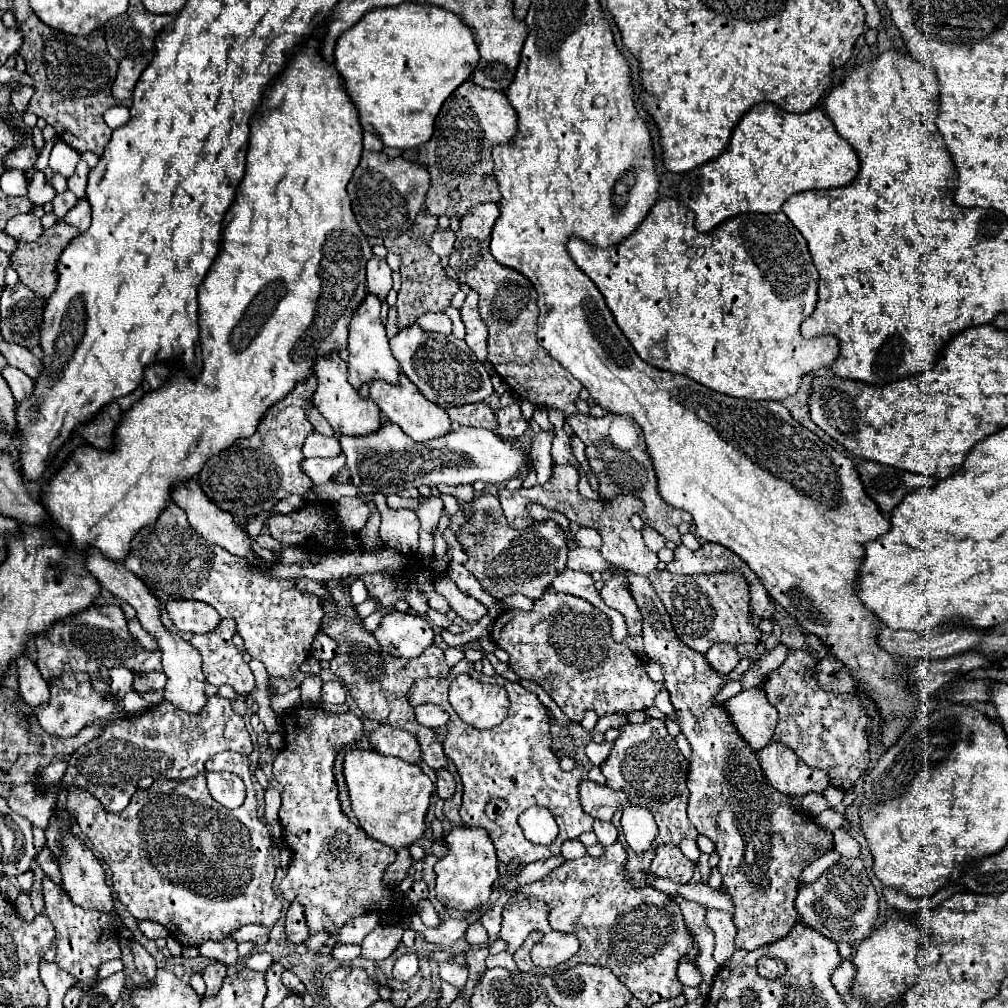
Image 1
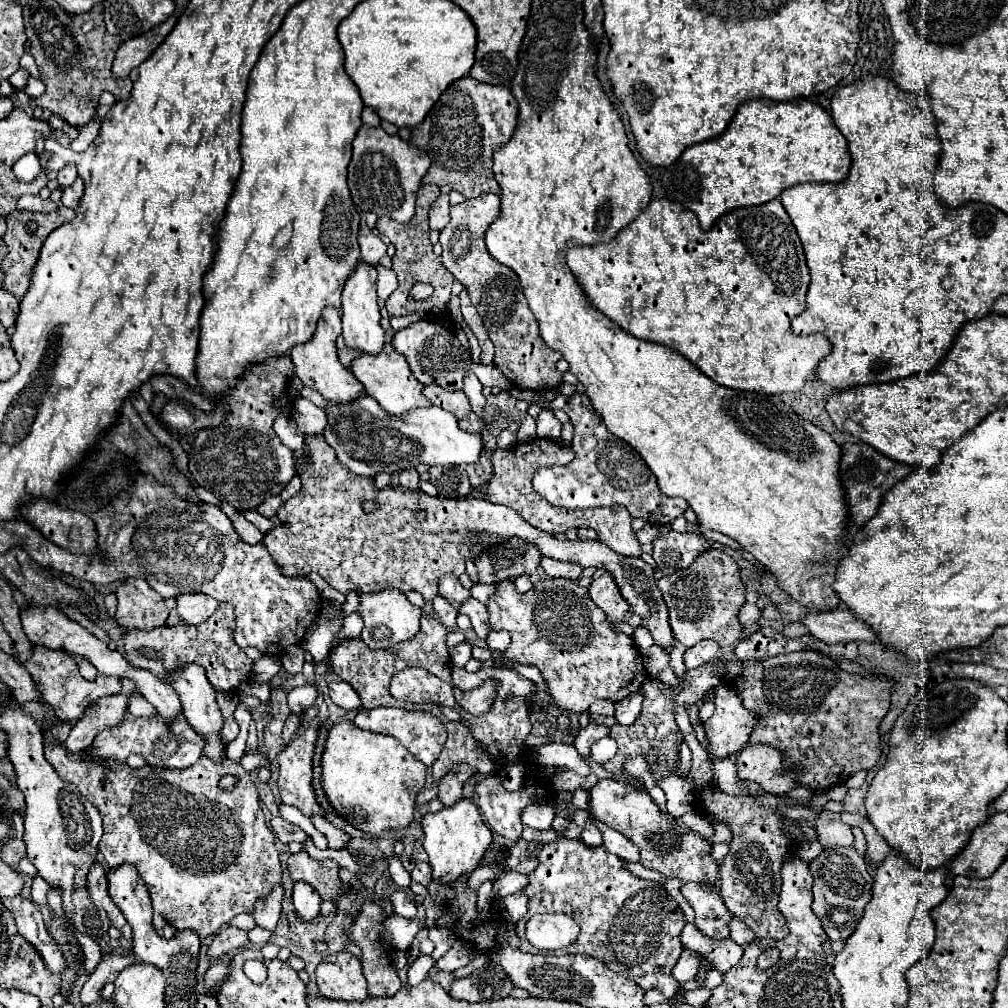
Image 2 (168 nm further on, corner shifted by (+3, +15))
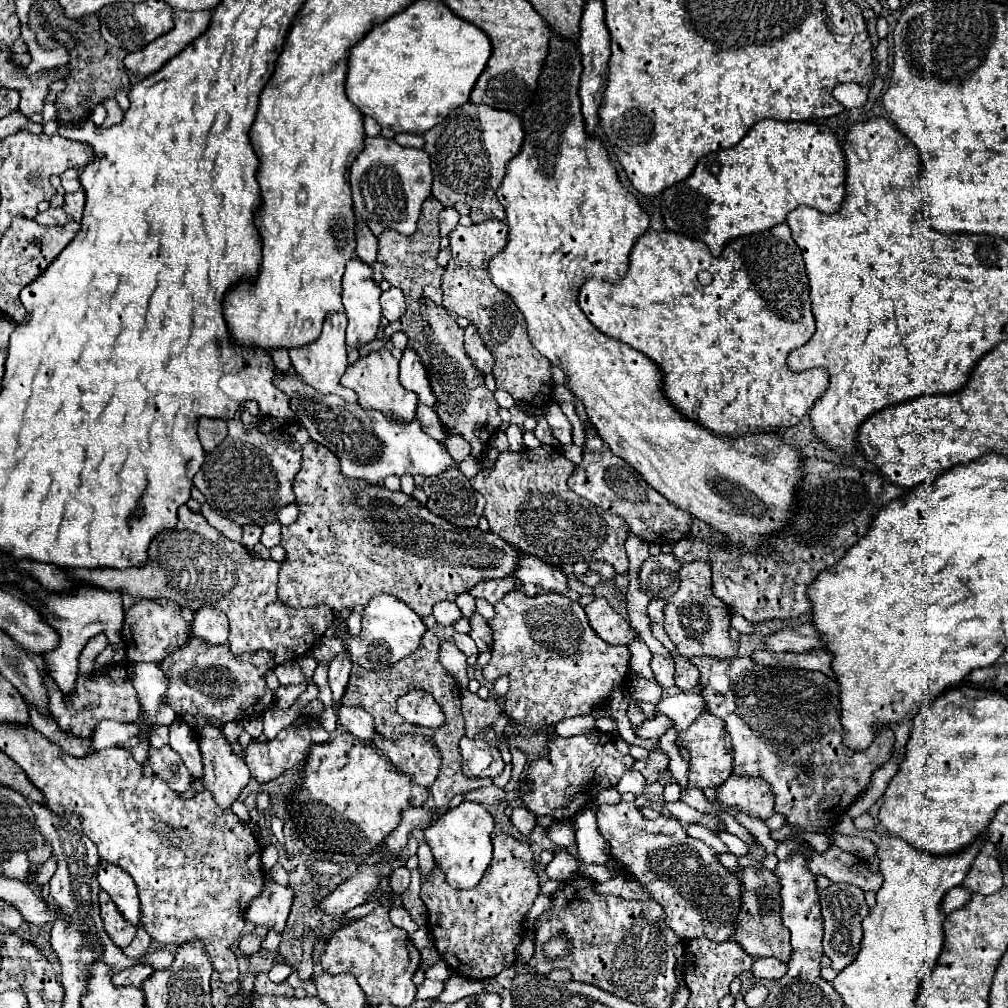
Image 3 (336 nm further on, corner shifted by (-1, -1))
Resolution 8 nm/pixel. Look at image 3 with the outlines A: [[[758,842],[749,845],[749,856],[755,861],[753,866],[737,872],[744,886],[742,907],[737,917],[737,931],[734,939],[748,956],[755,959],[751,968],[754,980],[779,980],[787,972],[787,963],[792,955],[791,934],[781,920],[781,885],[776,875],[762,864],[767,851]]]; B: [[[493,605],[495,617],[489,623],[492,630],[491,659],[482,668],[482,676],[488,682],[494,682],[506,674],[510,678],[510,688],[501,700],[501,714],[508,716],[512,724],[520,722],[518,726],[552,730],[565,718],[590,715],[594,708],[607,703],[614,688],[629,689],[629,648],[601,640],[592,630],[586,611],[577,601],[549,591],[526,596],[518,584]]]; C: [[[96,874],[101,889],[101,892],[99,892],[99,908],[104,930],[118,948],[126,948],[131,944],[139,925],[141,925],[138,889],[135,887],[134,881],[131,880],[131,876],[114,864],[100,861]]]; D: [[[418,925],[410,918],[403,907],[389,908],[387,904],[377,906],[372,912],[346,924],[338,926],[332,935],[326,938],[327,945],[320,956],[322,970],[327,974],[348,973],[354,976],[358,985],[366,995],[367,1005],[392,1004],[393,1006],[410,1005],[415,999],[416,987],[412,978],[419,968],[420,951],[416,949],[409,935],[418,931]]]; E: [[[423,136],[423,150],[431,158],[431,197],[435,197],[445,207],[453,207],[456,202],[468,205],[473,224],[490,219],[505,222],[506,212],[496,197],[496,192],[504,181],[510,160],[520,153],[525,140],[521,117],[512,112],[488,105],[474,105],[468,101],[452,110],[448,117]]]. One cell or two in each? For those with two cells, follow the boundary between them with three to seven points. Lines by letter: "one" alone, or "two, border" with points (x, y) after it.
A: two, border (755, 959), (770, 956), (786, 963)
B: one
C: two, border (101, 891), (106, 892), (121, 914), (137, 927)
D: two, border (390, 908), (388, 910), (389, 919), (408, 935)
E: one

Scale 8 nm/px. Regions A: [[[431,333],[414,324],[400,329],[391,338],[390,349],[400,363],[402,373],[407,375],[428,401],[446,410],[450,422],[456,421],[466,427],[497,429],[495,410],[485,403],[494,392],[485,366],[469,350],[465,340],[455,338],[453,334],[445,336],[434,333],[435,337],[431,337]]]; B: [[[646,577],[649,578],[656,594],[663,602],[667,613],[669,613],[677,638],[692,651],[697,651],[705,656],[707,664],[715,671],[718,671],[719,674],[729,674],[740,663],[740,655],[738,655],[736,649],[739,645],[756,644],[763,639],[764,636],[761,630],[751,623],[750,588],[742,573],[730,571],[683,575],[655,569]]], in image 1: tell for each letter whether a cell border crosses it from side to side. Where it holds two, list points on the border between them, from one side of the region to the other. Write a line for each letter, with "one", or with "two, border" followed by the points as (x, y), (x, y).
A: two, border (484, 402), (477, 401), (450, 406), (446, 410)
B: two, border (736, 647), (726, 642), (716, 642), (704, 653), (705, 655)

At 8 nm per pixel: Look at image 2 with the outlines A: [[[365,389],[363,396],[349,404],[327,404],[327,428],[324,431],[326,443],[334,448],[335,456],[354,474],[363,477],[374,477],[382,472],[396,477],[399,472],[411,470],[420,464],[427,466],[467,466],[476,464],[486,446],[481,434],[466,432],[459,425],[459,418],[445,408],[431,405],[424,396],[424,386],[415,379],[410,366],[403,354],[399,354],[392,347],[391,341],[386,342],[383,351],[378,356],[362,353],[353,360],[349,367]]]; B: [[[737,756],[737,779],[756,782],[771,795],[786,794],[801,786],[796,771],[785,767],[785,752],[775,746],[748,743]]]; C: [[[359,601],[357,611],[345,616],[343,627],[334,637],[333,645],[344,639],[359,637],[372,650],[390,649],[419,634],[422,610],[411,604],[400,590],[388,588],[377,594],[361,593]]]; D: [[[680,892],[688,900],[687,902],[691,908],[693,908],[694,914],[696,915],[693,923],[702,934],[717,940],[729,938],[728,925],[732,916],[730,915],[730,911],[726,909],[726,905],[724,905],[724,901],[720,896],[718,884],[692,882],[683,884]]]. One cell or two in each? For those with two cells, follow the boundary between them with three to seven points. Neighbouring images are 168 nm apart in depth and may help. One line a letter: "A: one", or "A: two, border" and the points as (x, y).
A: two, border (364, 394), (373, 397), (388, 412), (396, 415), (405, 414), (414, 408), (431, 405)
B: one
C: two, border (356, 611), (361, 615), (363, 622), (363, 628), (359, 637)
D: one

